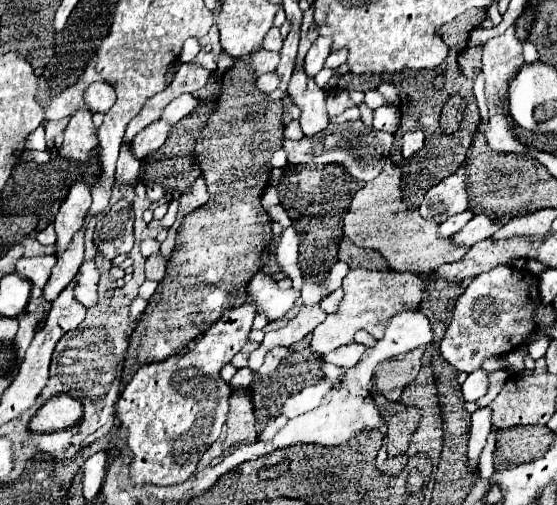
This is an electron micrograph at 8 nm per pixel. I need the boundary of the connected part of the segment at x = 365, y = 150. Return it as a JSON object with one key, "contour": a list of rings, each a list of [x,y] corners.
{"contour":[[[363,121],[353,123],[339,123],[339,125],[327,125],[317,137],[303,137],[301,141],[285,141],[283,149],[289,153],[289,163],[293,165],[343,165],[347,173],[357,181],[371,181],[375,179],[381,169],[385,167],[385,159],[389,157],[393,145],[393,135],[383,133],[377,129],[369,129],[363,125]]]}

